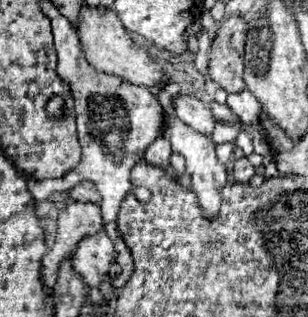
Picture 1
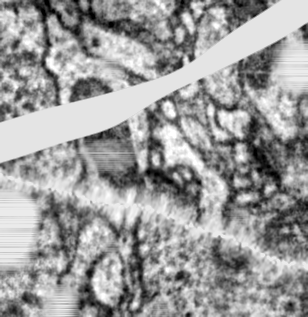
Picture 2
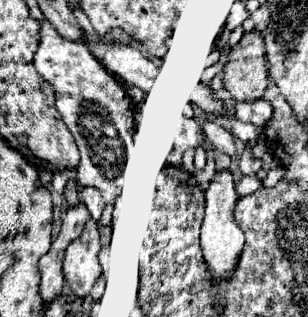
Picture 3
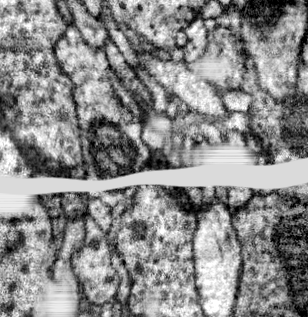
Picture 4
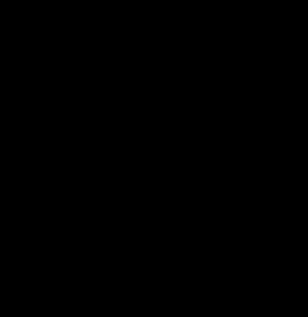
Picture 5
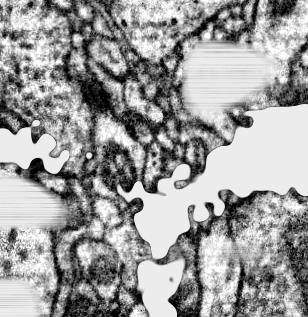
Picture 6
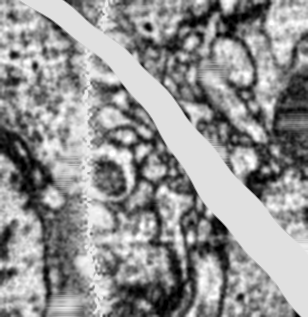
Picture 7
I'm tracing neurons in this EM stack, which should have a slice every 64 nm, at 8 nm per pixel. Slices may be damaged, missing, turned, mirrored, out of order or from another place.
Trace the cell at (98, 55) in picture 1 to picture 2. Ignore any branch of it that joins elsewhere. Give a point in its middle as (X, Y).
(126, 53)

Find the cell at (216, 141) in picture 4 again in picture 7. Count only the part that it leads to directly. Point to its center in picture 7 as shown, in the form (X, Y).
(245, 161)

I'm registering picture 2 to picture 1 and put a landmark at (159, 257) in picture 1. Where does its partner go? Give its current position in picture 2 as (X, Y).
(168, 275)

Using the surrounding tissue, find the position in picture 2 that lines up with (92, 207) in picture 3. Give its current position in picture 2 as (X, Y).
(114, 226)

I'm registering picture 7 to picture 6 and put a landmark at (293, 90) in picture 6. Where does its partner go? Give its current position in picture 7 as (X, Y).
(300, 75)

